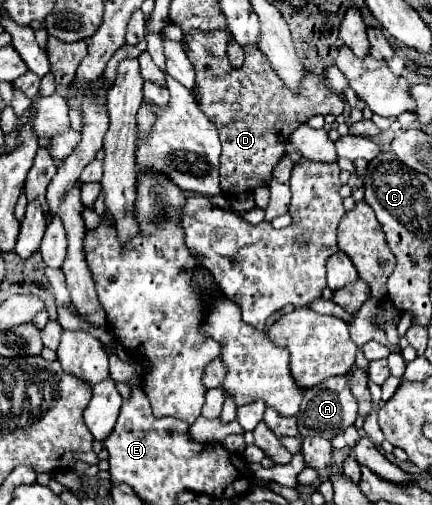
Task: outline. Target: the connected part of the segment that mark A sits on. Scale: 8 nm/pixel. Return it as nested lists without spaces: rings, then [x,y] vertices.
[[[350,373],[346,375],[338,375],[338,377],[330,377],[324,383],[312,387],[310,391],[306,391],[304,399],[302,399],[302,407],[296,415],[298,419],[298,435],[306,437],[306,435],[320,435],[326,439],[332,439],[334,435],[342,433],[348,425],[352,425],[358,417],[356,413],[356,401],[354,395],[348,387],[350,383]]]

